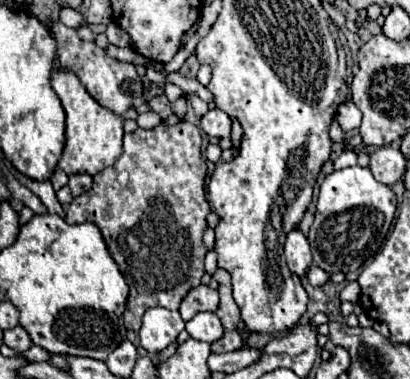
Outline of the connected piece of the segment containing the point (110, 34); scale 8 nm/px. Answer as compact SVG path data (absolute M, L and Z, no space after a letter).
M111 22L109 26L107 26L107 38L109 38L109 42L111 44L115 44L115 46L119 46L119 48L127 48L127 46L131 46L131 38L129 38L129 34L123 30L123 28L119 28L115 22Z

